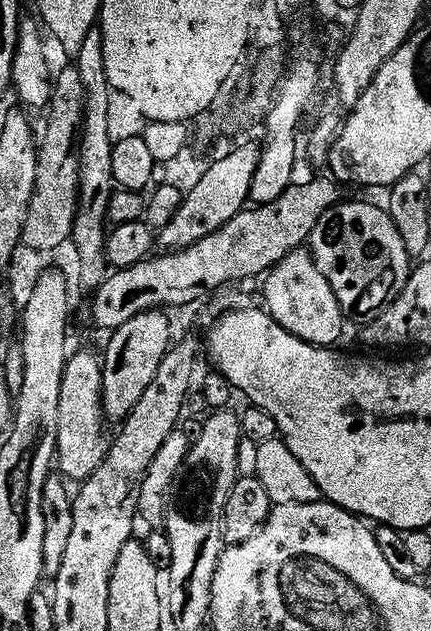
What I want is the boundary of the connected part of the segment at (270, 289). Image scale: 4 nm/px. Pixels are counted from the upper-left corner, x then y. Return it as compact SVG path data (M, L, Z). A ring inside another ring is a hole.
M300 248L285 256L285 260L270 270L265 281L265 309L276 324L311 346L329 348L336 345L335 342L343 334L345 315L339 307L337 296L333 296L333 290L329 288L329 282L325 276L321 276L317 264L306 249Z

